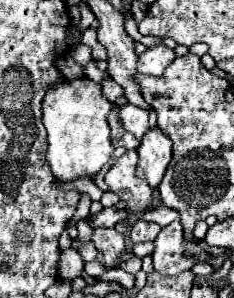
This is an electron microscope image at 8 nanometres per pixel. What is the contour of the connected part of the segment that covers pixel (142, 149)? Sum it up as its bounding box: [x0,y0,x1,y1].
[136,128,172,188]

